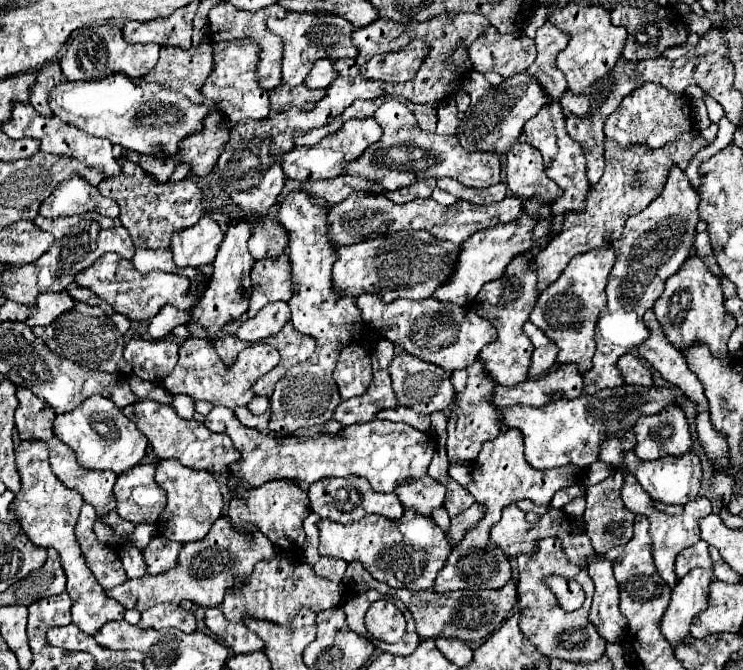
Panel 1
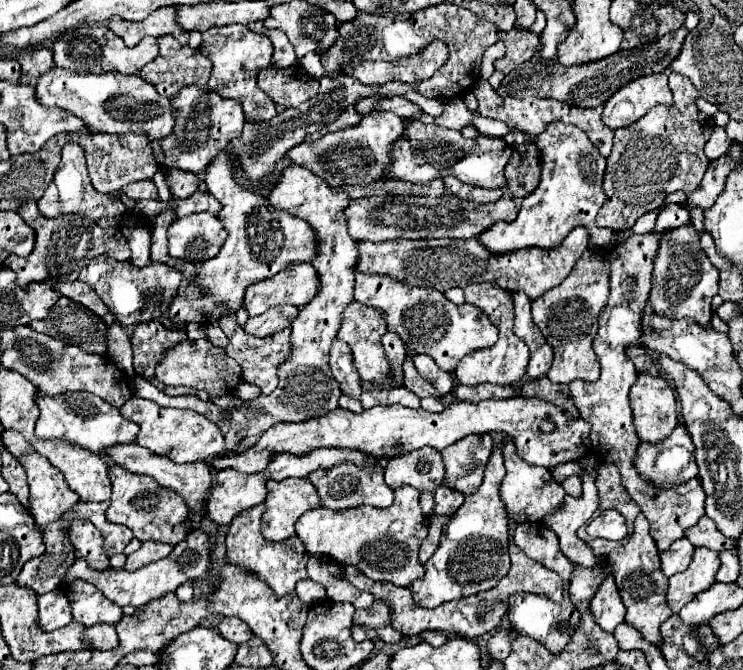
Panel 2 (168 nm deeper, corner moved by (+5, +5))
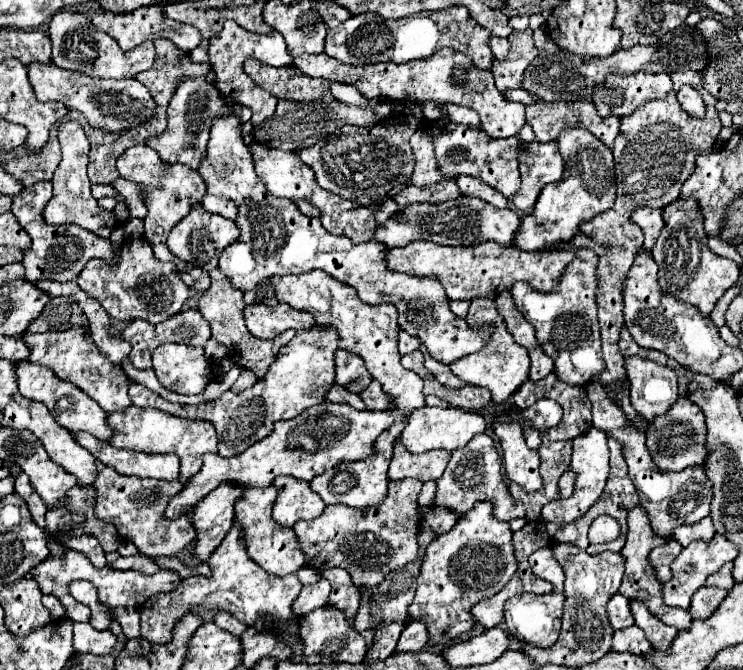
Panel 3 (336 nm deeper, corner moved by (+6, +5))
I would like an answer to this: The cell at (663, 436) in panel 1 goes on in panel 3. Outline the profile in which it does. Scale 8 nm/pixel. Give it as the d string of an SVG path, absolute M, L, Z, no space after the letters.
M628 356L624 368L628 372L632 406L644 416L644 422L650 424L656 416L666 414L678 398L676 372L638 356Z

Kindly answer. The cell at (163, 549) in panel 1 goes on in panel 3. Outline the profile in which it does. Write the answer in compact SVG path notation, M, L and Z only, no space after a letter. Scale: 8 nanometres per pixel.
M142 554L128 556L128 558L120 556L118 560L114 560L110 564L110 568L114 568L114 570L138 570L142 574L154 574L154 572L158 572L158 566L152 562L152 558L142 556Z

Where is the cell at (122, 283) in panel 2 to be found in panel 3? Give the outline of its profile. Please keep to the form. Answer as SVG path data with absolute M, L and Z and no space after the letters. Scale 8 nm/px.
M126 238L116 264L108 264L98 258L90 260L76 282L88 296L94 296L94 300L100 302L108 316L124 322L134 318L142 318L152 324L164 322L180 312L188 298L188 286L182 282L178 268L172 262L156 260L148 240L138 238Z

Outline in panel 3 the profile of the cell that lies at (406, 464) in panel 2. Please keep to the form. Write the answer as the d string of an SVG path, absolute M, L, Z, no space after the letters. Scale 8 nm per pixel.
M394 440L394 456L390 462L388 476L390 480L402 480L402 478L416 478L422 482L438 480L446 470L448 460L450 452L434 450L424 454L412 454L404 448L404 444L400 444L400 440Z

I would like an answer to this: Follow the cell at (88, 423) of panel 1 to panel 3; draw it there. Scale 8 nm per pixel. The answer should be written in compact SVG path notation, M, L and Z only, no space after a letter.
M28 360L16 362L14 370L16 370L16 382L18 382L20 394L24 394L28 400L36 400L36 402L46 404L46 408L50 410L54 420L58 424L62 424L66 430L70 430L72 434L74 432L88 432L88 434L96 436L98 440L108 440L112 436L112 430L106 426L108 414L90 396L80 392L80 388L56 378L56 374L50 368L32 364Z

